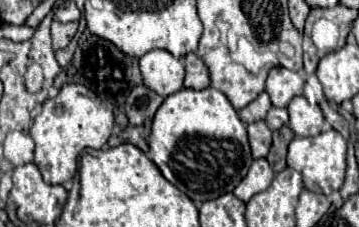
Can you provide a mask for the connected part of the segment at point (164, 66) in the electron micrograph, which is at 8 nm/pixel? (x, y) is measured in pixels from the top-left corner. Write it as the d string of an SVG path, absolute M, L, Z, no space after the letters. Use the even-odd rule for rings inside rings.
M153 49L139 59L143 83L155 93L167 97L183 87L185 67L165 49Z

